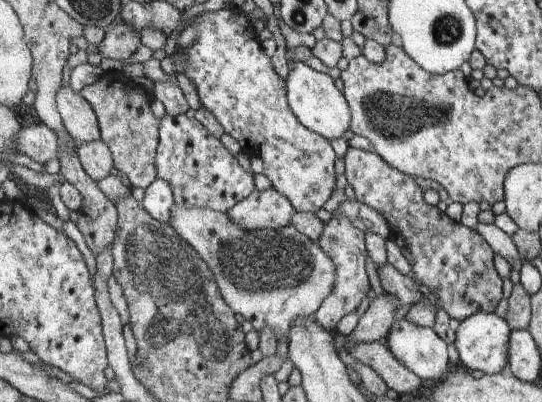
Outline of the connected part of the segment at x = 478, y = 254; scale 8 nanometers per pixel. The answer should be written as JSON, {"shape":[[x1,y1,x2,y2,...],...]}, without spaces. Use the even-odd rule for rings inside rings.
{"shape":[[349,145,343,158,344,174,348,179,348,185,351,185,356,193,355,201,368,205,371,209,379,212,387,220,393,234,403,236,405,247,411,251,415,258,415,264,412,265,416,275,415,279,421,281,420,285,425,284,430,290,435,290,441,299,441,308,451,318,458,319,461,322,477,312,495,312,502,300,503,281,493,266,494,251,483,239,483,236,479,235,479,232,464,226,461,222,449,219,449,216,441,213,437,206,429,207,423,201,421,188,417,187,417,183,411,179,411,176,403,175,398,169,387,165,387,162,383,161,379,154]]}

